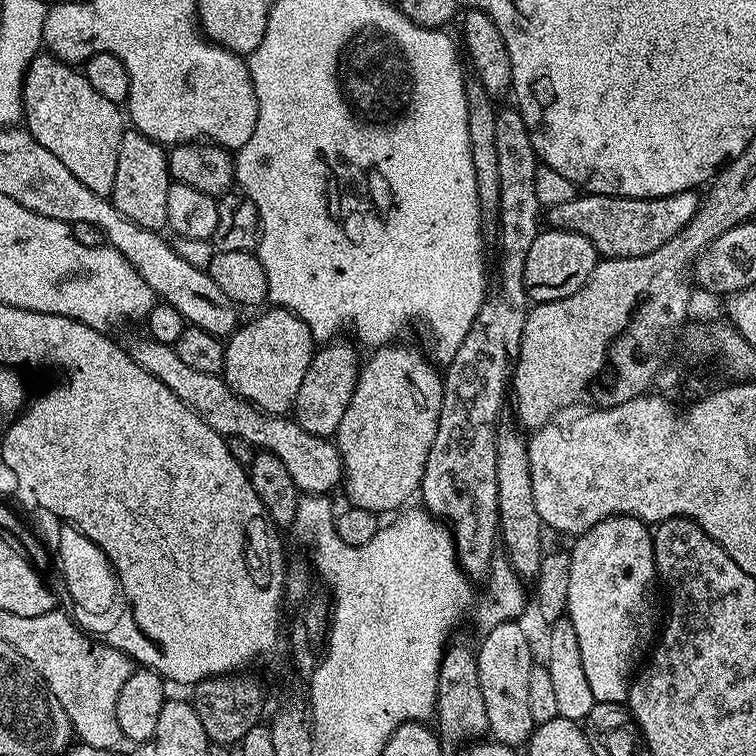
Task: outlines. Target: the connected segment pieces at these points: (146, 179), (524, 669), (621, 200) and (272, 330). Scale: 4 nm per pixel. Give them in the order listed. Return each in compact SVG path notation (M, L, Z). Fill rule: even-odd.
M125 131L122 146L118 150L118 174L114 174L114 190L110 197L112 205L138 226L163 229L168 223L166 190L169 183L168 152L141 132Z
M509 622L487 629L480 648L475 649L478 682L482 686L482 698L486 701L488 732L491 739L515 749L527 745L534 731L530 718L530 670L534 657L532 644L518 625Z
M695 191L679 192L673 196L659 196L643 200L629 196L597 196L580 194L577 200L564 200L552 209L547 209L546 220L553 228L570 230L590 238L594 250L601 257L638 258L658 250L665 242L670 242L694 218L700 209L701 197Z
M275 306L269 307L267 310L269 312L262 313L261 316L257 318L257 320L252 320L249 322L249 324L247 324L247 322L241 323L239 327L237 327L236 331L233 332L231 336L227 337L224 346L224 371L222 375L224 377L224 381L228 383L230 390L234 390L234 394L236 396L240 396L244 400L250 401L254 407L261 408L264 412L284 414L287 413L289 409L293 407L293 405L295 405L296 395L302 386L302 378L306 378L306 370L312 361L314 341L312 335L310 334L310 330L306 326L306 322L302 322L302 320L292 312L288 312L284 308L277 308Z

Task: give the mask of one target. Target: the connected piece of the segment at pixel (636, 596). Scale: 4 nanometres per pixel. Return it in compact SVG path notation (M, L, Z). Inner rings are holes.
M611 516L575 537L573 544L576 545L570 548L570 598L566 614L570 622L574 622L574 630L578 634L582 666L590 681L590 691L594 693L598 704L624 704L632 688L632 681L658 632L658 577L652 532L649 525L633 516Z

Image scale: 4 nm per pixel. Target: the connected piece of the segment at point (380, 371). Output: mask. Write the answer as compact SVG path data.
M400 342L375 349L369 356L372 357L363 361L360 377L354 386L354 398L350 398L350 406L346 406L342 422L338 422L334 443L340 452L340 461L344 463L342 489L348 495L347 503L353 508L365 508L377 514L395 513L407 505L404 503L411 496L419 493L426 458L430 458L430 446L434 446L434 434L438 434L444 381L431 359L425 356L424 360L422 353L403 348Z

